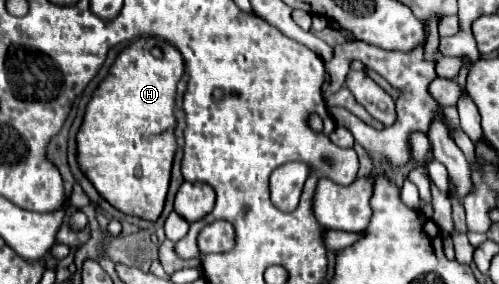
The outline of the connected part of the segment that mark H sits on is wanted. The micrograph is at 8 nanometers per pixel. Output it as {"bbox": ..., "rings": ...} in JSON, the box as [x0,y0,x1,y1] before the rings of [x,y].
{"bbox":[76,38,184,222],"rings":[[[140,38],[124,48],[114,64],[110,66],[108,76],[94,90],[82,126],[76,134],[76,160],[84,176],[92,182],[98,194],[110,202],[116,210],[154,222],[164,208],[172,160],[176,152],[176,118],[174,118],[174,94],[176,84],[184,72],[182,54],[168,42],[156,38]]]}

